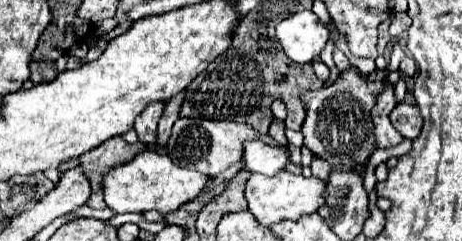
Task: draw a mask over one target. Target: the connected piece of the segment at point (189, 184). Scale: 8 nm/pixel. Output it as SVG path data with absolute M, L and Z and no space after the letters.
M149 148L147 152L137 154L131 162L107 172L103 178L103 192L105 192L107 206L115 210L117 214L147 212L147 210L169 214L177 210L179 206L195 200L209 182L211 182L209 176L203 176L189 168L181 168L173 164L167 154L161 154L159 150Z

